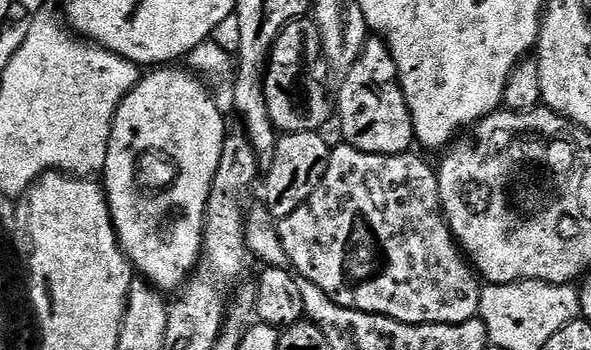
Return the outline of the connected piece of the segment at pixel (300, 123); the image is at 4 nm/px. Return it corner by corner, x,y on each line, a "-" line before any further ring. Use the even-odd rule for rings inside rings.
304,18
289,22
283,33
277,38
277,42
271,51
271,61
267,63
267,74
263,77
263,89
265,90
265,102
269,106
269,118
275,124
280,133
288,132
319,132
326,129
327,123
333,120
333,100
329,94
329,65
323,53
323,42
319,39
319,26
314,19
-
309,72
309,92
311,92
311,106
309,112
289,112
289,104
283,96
283,80
293,80
299,76
305,76
-
321,72
321,78
317,80
317,74
-
319,92
319,94
317,94

